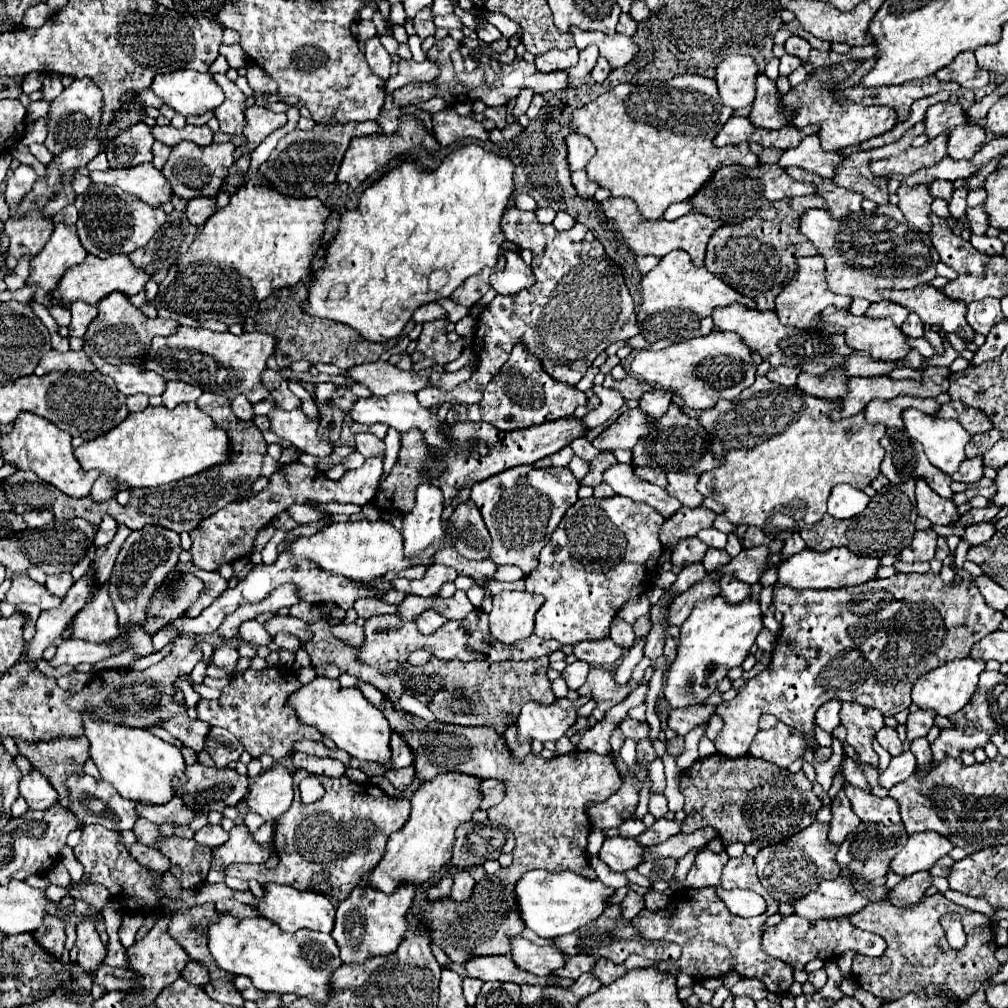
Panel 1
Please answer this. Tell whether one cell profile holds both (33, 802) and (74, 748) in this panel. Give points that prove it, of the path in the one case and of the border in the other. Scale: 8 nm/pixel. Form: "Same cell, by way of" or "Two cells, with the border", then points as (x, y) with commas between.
Two cells, with the border (33, 770), (39, 771), (52, 784), (53, 790), (56, 790), (58, 792), (59, 804)

